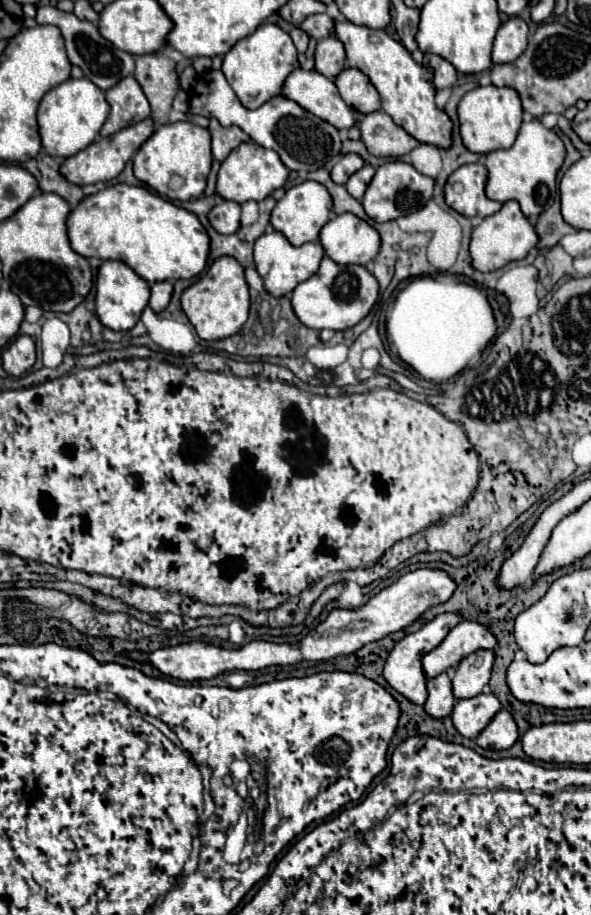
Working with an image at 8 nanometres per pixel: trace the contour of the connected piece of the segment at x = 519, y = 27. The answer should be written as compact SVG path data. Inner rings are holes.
M511 17L505 21L493 43L493 63L515 61L525 49L529 39L529 27L521 17Z

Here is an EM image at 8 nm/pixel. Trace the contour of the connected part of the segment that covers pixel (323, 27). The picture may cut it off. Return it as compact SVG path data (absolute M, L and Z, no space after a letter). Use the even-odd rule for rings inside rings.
M319 13L319 15L307 17L299 27L305 29L305 33L309 33L315 39L323 39L335 33L335 19L331 19L327 13Z

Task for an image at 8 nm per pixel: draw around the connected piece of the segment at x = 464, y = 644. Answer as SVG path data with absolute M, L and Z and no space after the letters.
M461 621L433 651L423 657L423 671L427 679L433 679L459 665L463 657L479 649L493 649L493 645L497 643L483 625L477 625L475 621Z

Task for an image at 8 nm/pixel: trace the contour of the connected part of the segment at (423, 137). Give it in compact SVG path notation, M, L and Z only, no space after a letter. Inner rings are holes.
M337 21L337 33L345 45L347 63L361 69L375 85L381 95L381 109L401 125L413 139L439 149L449 149L453 143L453 121L435 105L433 69L417 63L411 53L385 31L373 31L369 27L355 25L351 21ZM375 37L375 39L373 39Z

